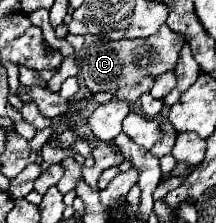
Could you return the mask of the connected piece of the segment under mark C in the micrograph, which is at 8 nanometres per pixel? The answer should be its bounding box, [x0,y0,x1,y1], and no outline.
[77,25,185,101]

